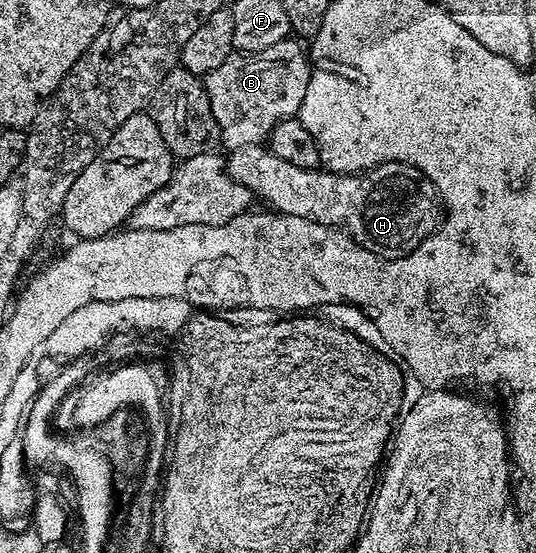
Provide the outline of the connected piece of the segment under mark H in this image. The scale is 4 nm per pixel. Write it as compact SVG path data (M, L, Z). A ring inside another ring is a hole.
M257 143L230 151L226 172L247 187L251 196L259 195L270 206L267 208L344 229L361 247L385 259L399 259L415 251L440 222L438 188L407 163L381 163L361 173L300 169L300 165L276 157L269 146Z

